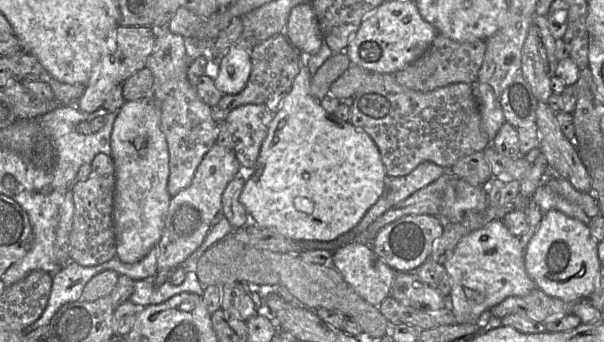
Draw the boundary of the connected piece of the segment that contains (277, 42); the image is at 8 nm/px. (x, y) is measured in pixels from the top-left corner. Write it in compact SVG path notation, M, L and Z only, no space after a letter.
M282 33L274 34L270 36L269 38L257 43L256 45L253 46L250 53L252 69L251 69L250 77L249 77L246 87L238 94L233 94L233 95L224 94L222 96L220 101L211 108L212 117L214 121L217 124L224 122L227 116L229 115L229 113L239 106L246 105L246 104L265 104L269 96L278 88L281 73L285 64L292 60L299 60L300 68L301 68L302 65L307 66L307 62L310 57L311 57L311 54L300 51L297 47L295 47L289 41L289 39L285 36L285 34L282 34Z

